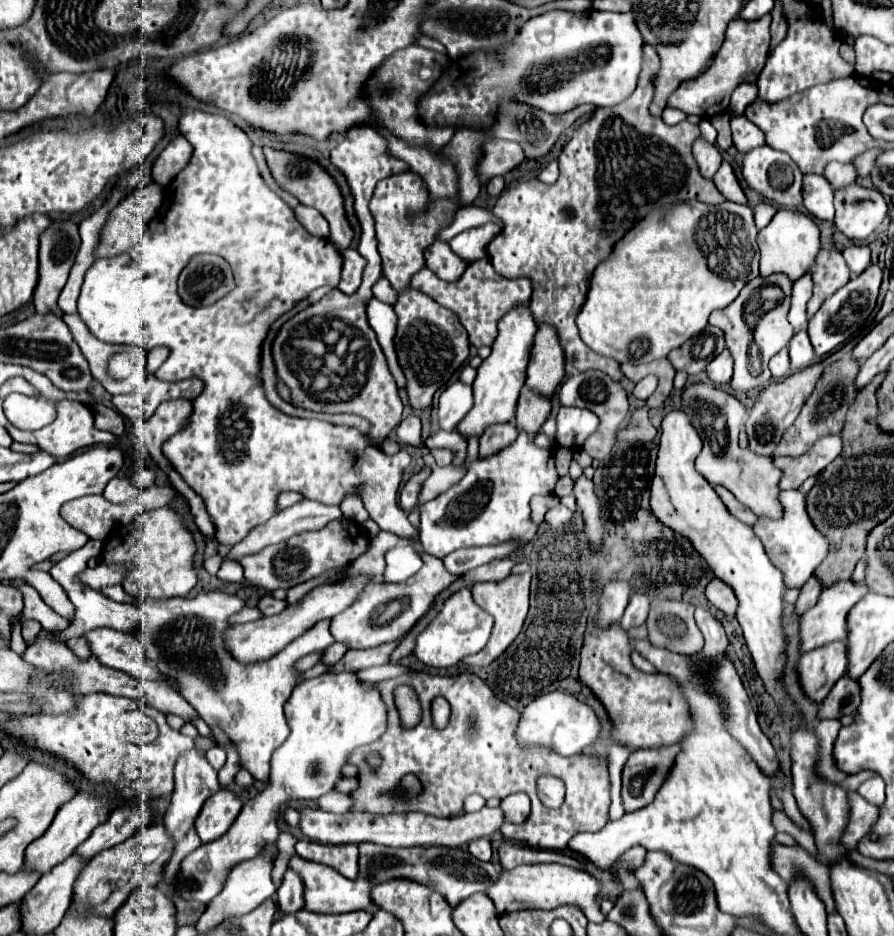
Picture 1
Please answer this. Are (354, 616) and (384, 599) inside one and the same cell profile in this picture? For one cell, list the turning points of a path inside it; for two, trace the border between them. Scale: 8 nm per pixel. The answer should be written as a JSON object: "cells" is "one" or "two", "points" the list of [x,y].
{"cells":"one","points":[[364,610],[382,598]]}

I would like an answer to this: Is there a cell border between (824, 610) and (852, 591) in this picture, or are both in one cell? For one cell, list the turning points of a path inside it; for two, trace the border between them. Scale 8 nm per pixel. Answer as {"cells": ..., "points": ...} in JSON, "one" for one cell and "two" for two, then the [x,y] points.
{"cells":"one","points":[[840,600]]}

